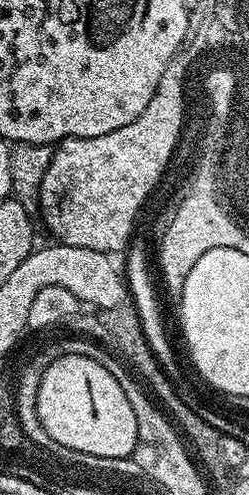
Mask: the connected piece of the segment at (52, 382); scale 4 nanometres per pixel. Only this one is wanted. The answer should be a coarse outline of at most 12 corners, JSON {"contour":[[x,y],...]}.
{"contour":[[61,355],[40,381],[52,443],[130,459],[136,413],[92,357]]}

